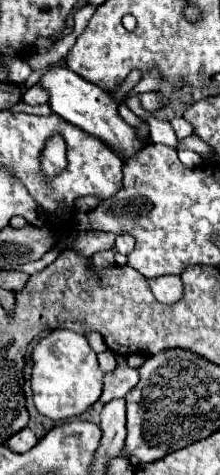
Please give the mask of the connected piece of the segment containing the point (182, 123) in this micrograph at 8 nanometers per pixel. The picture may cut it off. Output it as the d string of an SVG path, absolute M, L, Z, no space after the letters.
M175 117L175 119L171 119L171 125L173 125L173 129L175 129L177 139L185 139L185 137L189 137L189 135L193 133L193 129L189 127L189 123L187 123L183 117Z

